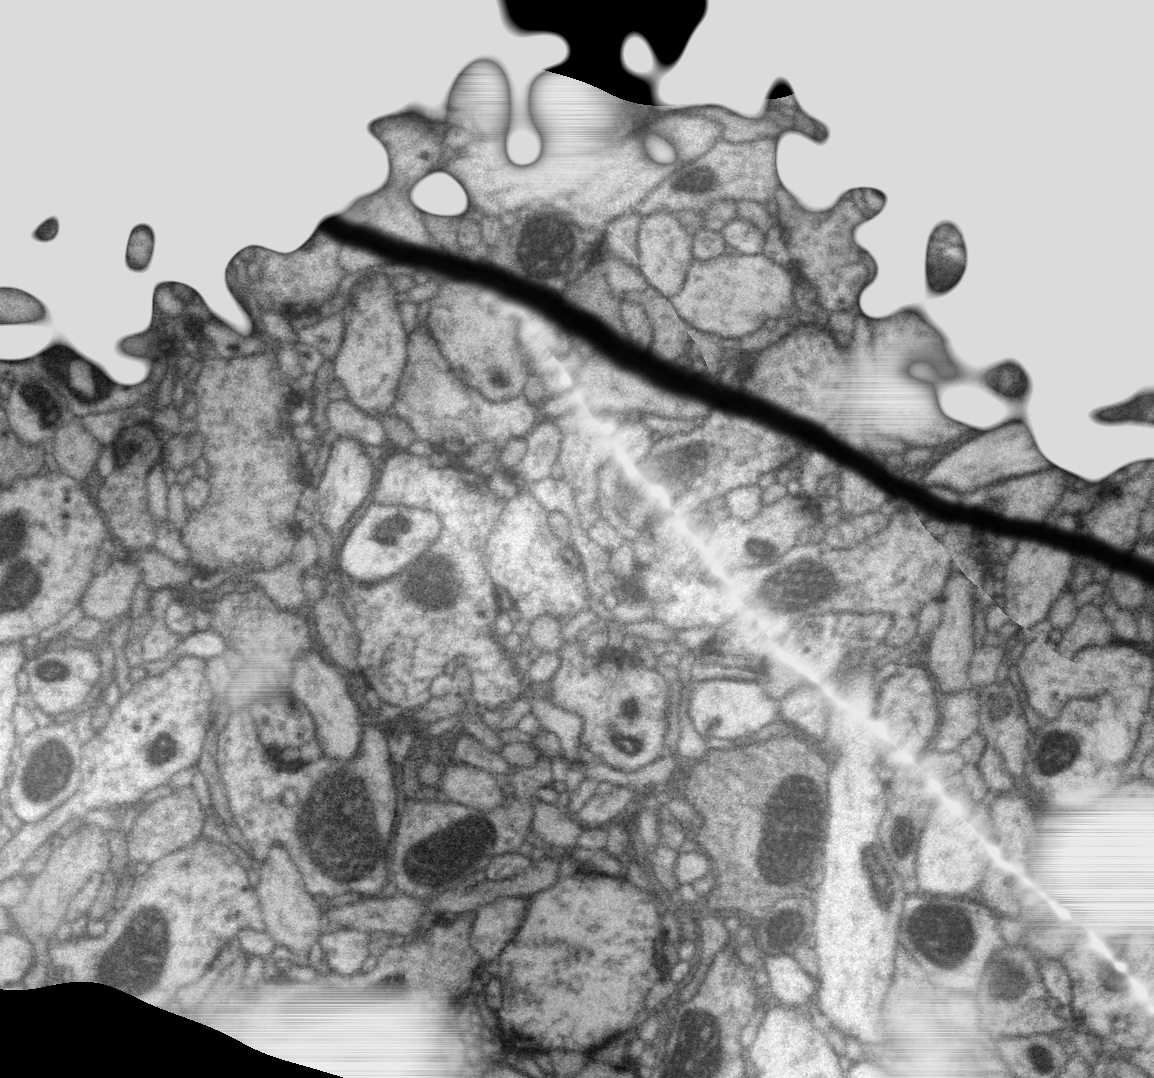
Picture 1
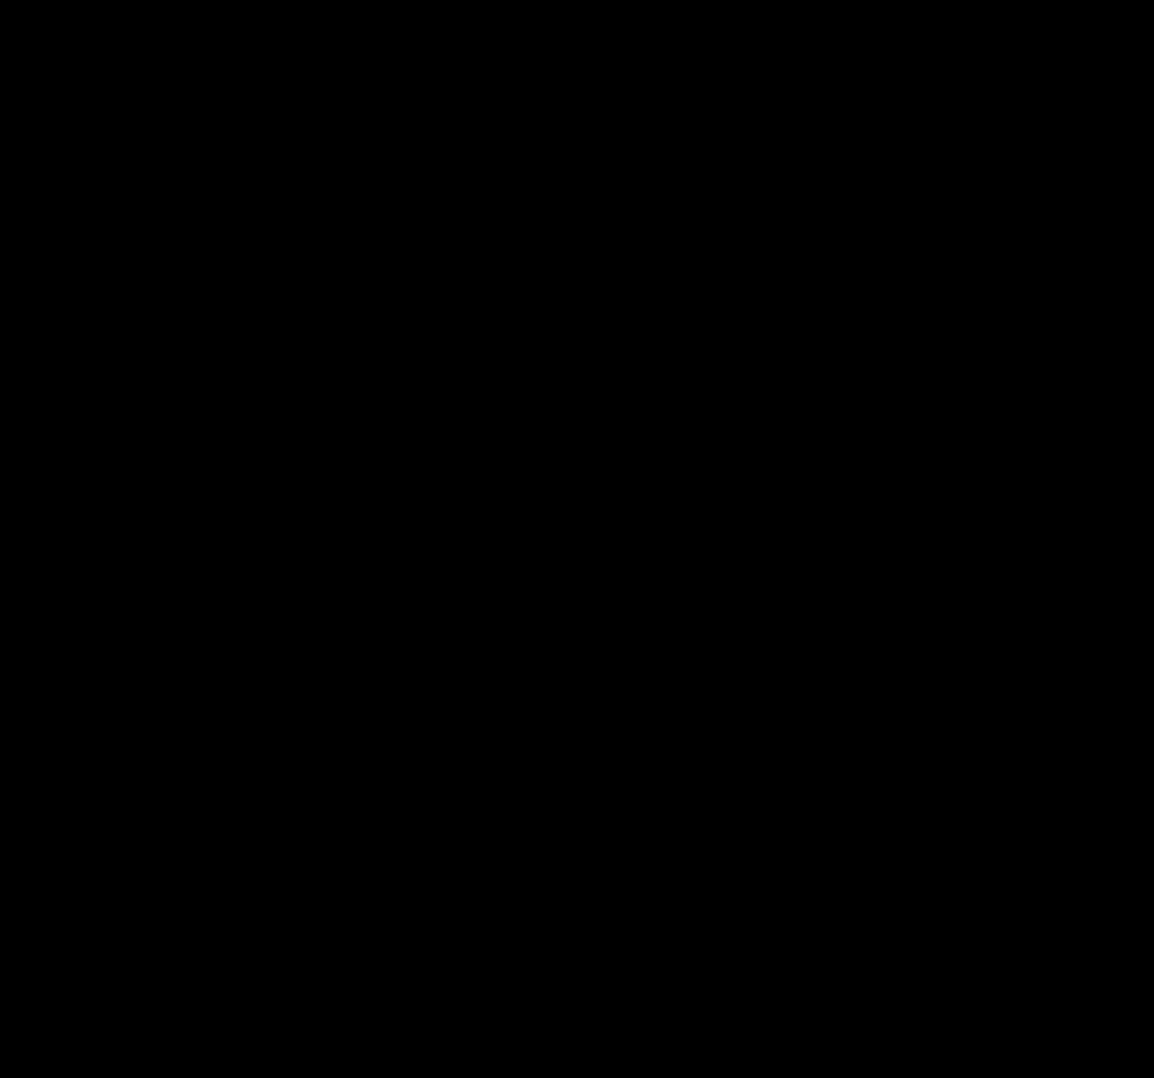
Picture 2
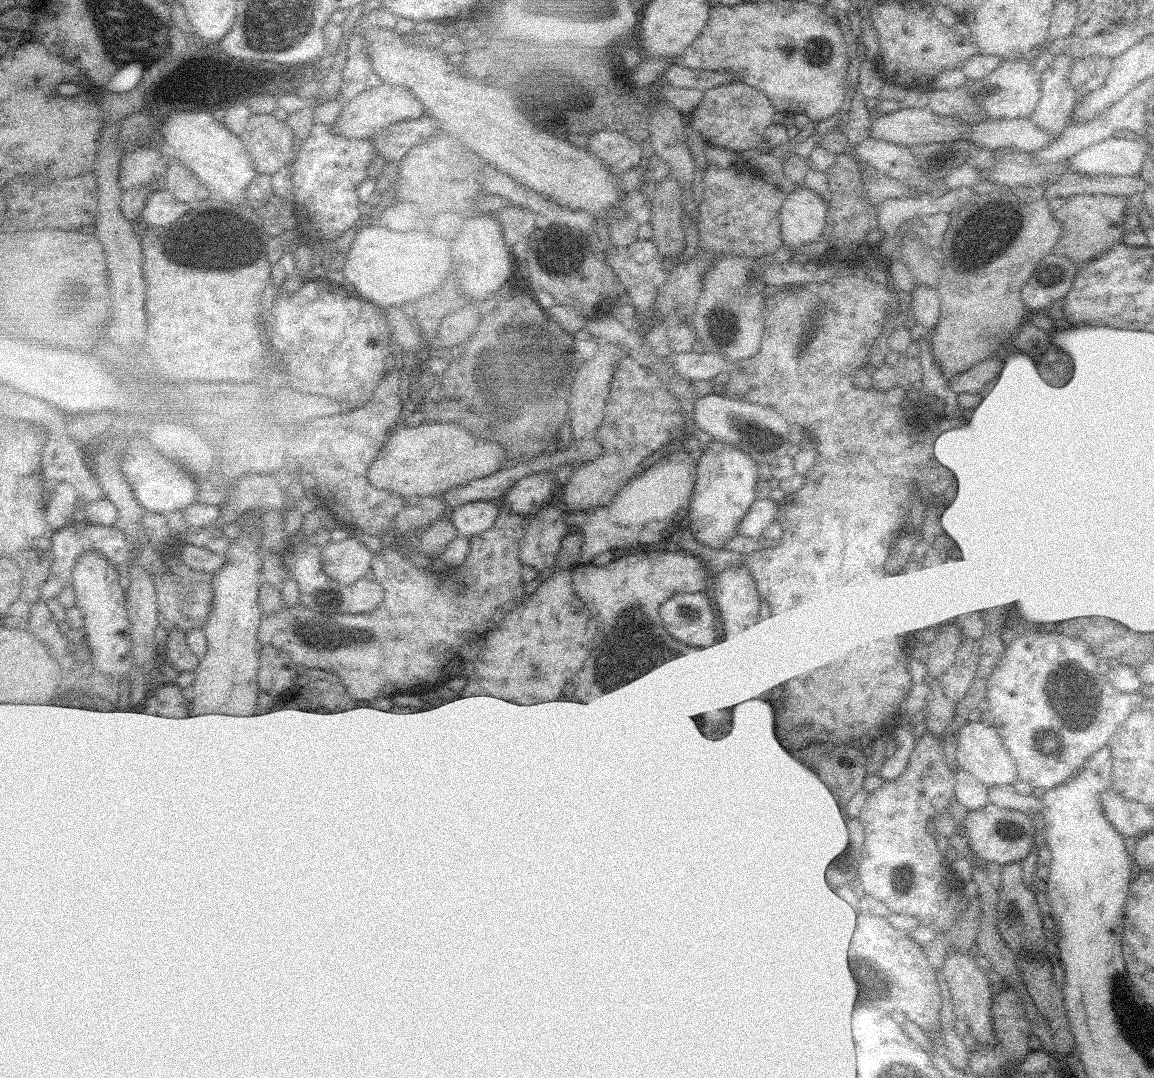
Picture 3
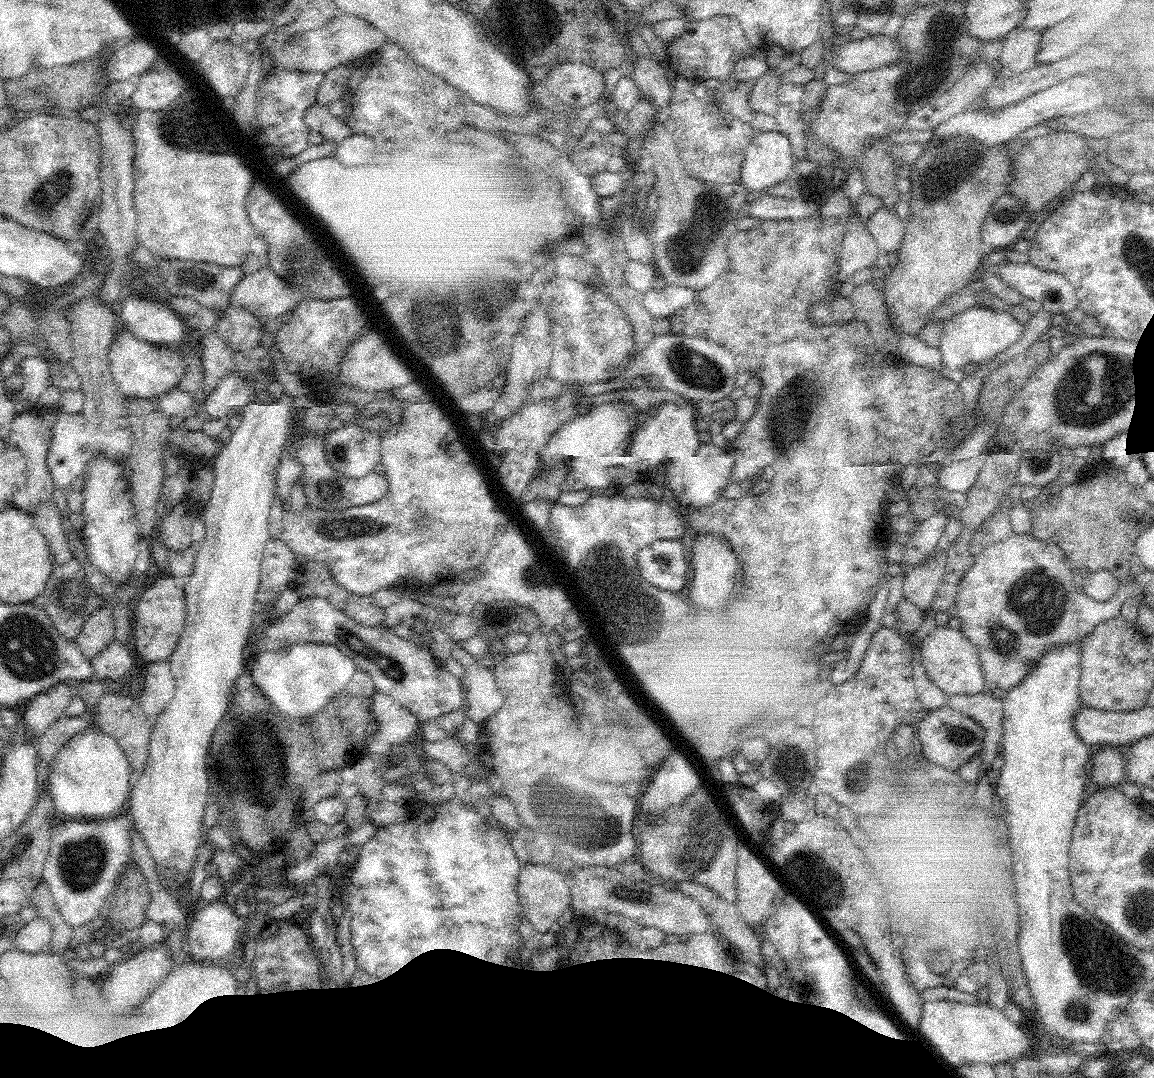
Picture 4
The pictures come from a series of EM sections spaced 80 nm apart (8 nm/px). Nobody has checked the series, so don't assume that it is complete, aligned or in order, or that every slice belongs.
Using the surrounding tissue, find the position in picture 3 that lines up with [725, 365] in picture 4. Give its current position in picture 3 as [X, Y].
[773, 425]

